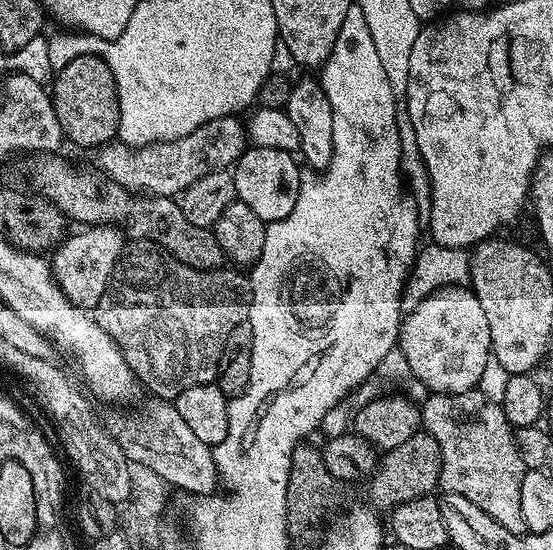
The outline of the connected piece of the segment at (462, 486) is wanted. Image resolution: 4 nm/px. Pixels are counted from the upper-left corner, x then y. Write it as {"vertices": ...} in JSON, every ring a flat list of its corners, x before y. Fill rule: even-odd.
{"vertices":[[477,389,430,393,426,397,426,404,420,407,421,426,438,442,441,455,438,487,445,494,468,497,492,521,512,533,523,534,526,526,524,512,520,510,520,485,524,485,527,470,502,405,488,401]]}

